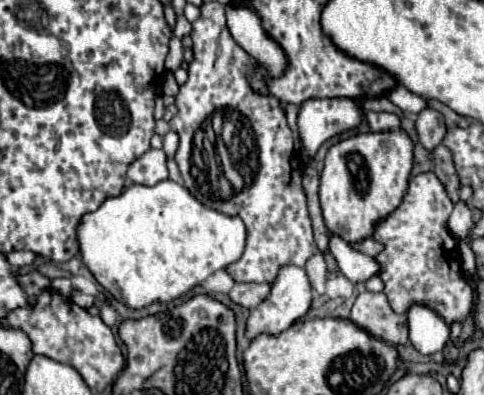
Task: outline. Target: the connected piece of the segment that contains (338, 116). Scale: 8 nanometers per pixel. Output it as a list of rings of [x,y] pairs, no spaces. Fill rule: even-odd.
[[[308,98],[298,108],[300,154],[314,156],[334,134],[364,122],[362,110],[350,98]]]

